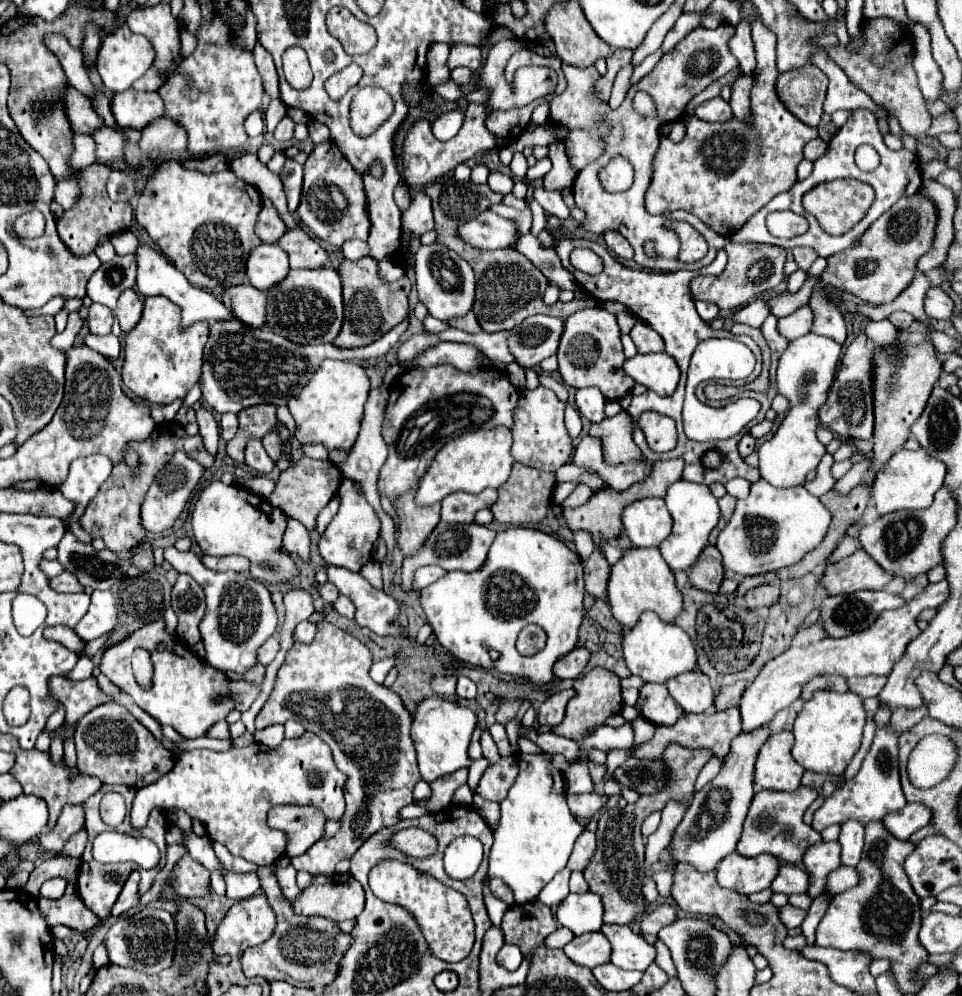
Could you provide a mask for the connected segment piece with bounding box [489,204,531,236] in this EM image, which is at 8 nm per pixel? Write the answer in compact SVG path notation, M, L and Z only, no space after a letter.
M495 204L495 206L491 206L489 210L495 212L495 214L499 214L499 216L503 216L503 218L513 220L513 222L517 224L517 228L519 228L519 236L527 234L529 228L531 228L531 210L529 210L529 208L523 210L523 212L519 212L519 210L515 210L515 208L505 206L505 204Z

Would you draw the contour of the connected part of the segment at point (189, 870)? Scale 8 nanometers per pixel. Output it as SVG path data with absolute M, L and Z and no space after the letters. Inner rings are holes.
M185 854L171 870L167 878L169 888L177 898L197 898L209 894L209 870Z

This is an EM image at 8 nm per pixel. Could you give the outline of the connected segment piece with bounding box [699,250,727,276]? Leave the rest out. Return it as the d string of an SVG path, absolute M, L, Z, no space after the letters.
M719 250L719 252L717 252L717 258L715 258L707 268L703 268L699 274L711 274L711 276L717 276L717 274L723 272L725 264L727 264L727 254L725 254L725 250Z

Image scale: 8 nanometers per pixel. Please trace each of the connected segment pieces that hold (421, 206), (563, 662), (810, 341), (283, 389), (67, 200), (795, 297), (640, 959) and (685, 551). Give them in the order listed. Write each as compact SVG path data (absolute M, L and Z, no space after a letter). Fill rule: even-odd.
M423 192L413 194L411 206L403 212L403 230L411 232L411 238L419 238L423 232L433 230L433 212L431 212L431 198Z
M579 648L579 650L571 652L571 656L567 654L559 662L555 662L553 674L557 678L561 678L561 680L565 680L565 678L577 678L583 672L583 668L587 666L589 658L591 658L591 652L587 648Z
M807 334L799 340L791 340L777 366L779 394L789 398L791 408L775 436L765 442L759 450L759 472L763 480L777 488L799 486L805 474L815 470L825 454L825 446L817 440L817 410L827 400L827 392L833 384L837 362L841 358L841 344L825 338ZM791 414L791 416L789 416Z
M409 316L389 330L377 342L363 346L341 350L333 344L319 346L295 346L287 342L287 338L267 330L267 328L249 328L239 320L217 320L211 322L209 340L203 350L203 374L199 378L203 400L219 414L225 412L241 412L247 406L255 404L287 404L291 394L299 394L299 390L309 382L311 374L317 370L319 362L325 358L333 360L363 360L383 356L389 348L395 346L399 336L407 330Z
M63 180L63 182L57 182L55 186L55 202L63 206L63 210L69 210L71 204L75 204L79 196L79 188L77 188L77 182L75 180Z
M807 278L807 282L803 284L803 288L797 294L779 294L775 298L769 298L767 306L769 306L771 314L777 316L777 318L783 318L783 316L795 312L799 306L807 304L809 296L811 296L811 290L813 290L815 284L817 284L815 278Z
M603 926L601 932L611 942L611 962L623 970L647 970L655 960L655 948L631 926Z
M679 480L679 482L671 484L671 488L667 490L665 504L667 504L667 508L671 512L671 518L673 518L673 530L661 542L659 550L661 550L665 562L669 564L671 570L689 572L697 564L703 548L707 546L707 536L711 534L711 530L717 526L717 522L721 518L717 498L703 484L693 484L693 482Z

